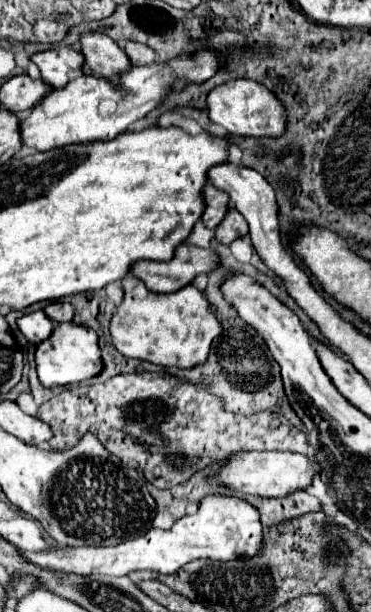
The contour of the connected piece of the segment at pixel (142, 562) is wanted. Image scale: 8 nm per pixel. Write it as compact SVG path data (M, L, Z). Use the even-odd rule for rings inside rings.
M215 493L215 495L203 497L197 513L177 519L171 529L151 527L143 537L129 539L129 541L123 541L123 543L113 545L113 547L71 547L67 553L65 551L41 551L41 553L21 551L21 553L25 555L25 559L29 559L29 561L33 561L41 567L49 567L53 571L73 571L77 575L97 575L99 573L99 575L121 577L121 575L129 575L131 571L137 571L137 569L169 575L169 573L175 573L185 563L189 563L193 559L201 559L201 557L217 559L217 561L231 561L231 559L237 559L237 557L253 557L261 551L261 541L263 541L263 533L261 533L259 511L251 503L247 503L245 499L239 499L235 495Z

